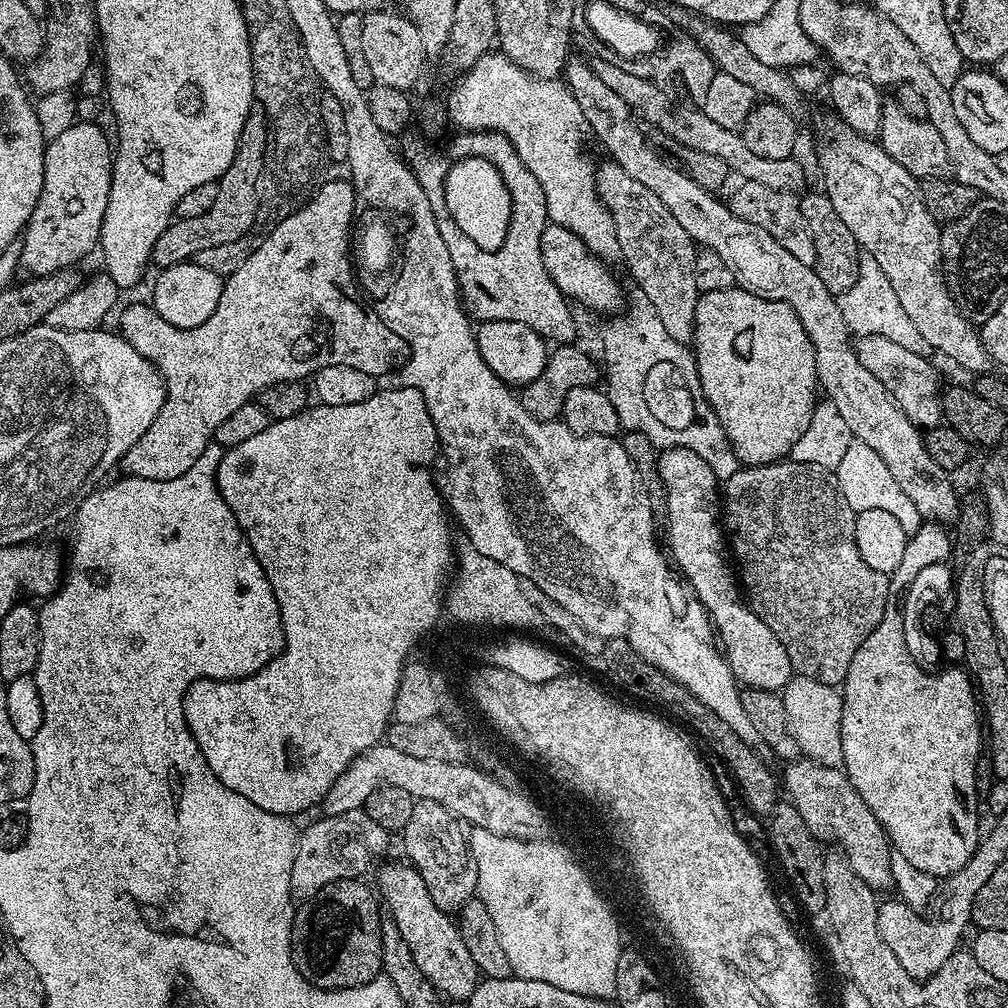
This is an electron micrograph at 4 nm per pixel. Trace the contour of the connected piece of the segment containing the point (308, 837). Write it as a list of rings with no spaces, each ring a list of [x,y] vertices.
[[[363,808],[337,816],[324,814],[321,817],[298,836],[294,870],[290,876],[292,894],[296,898],[318,894],[318,890],[322,890],[322,886],[330,886],[330,882],[363,877],[363,872],[388,848],[390,833],[378,826],[378,822],[374,822],[374,818],[370,818]]]

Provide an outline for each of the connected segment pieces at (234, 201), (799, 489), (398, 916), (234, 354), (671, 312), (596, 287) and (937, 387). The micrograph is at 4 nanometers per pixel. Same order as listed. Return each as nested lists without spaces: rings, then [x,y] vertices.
[[[252,107],[238,138],[234,162],[230,162],[226,174],[219,178],[220,189],[214,206],[210,206],[210,210],[206,210],[202,218],[173,219],[168,229],[158,238],[158,242],[154,242],[151,263],[157,264],[157,269],[191,261],[198,250],[210,250],[210,246],[226,246],[226,242],[234,242],[253,231],[252,226],[257,223],[256,212],[259,210],[260,175],[267,148],[267,132],[267,116],[263,108]]]
[[[791,458],[775,460],[772,464],[742,466],[722,484],[722,527],[726,533],[727,543],[730,545],[731,555],[734,557],[735,567],[738,569],[738,580],[742,585],[747,605],[754,614],[758,614],[758,618],[762,618],[762,622],[766,622],[766,626],[770,626],[770,630],[774,630],[778,642],[782,642],[782,646],[790,658],[793,669],[799,675],[814,678],[818,682],[843,685],[858,646],[862,646],[862,642],[872,633],[874,626],[878,626],[878,622],[882,622],[884,611],[890,602],[890,596],[888,596],[890,580],[885,573],[870,570],[870,566],[866,566],[866,562],[858,554],[856,513],[840,493],[833,469],[814,466],[810,462],[798,462]]]
[[[403,863],[388,864],[381,870],[379,899],[387,915],[394,918],[398,934],[402,934],[403,940],[410,946],[410,954],[414,954],[418,970],[430,978],[441,997],[457,1002],[468,1000],[476,989],[478,973],[474,958],[470,958],[470,950],[466,950],[466,942],[462,942],[457,921],[449,913],[434,906],[434,898],[430,898],[430,890],[426,882],[422,882],[422,874],[418,874],[411,863]]]
[[[330,186],[329,190],[324,191],[322,196],[310,206],[305,206],[297,212],[290,212],[285,220],[278,221],[270,228],[267,233],[269,236],[265,235],[261,239],[254,254],[250,254],[250,258],[246,258],[246,262],[242,262],[242,266],[238,266],[238,270],[234,270],[234,274],[227,276],[223,281],[224,289],[214,314],[211,314],[206,322],[200,326],[194,326],[193,329],[175,328],[156,313],[151,303],[148,302],[128,304],[124,309],[122,309],[123,307],[119,309],[119,312],[121,311],[119,335],[123,336],[126,342],[130,342],[130,346],[134,346],[134,350],[138,350],[138,354],[142,354],[142,358],[151,362],[159,370],[160,377],[164,380],[164,401],[162,410],[158,410],[158,418],[154,418],[154,422],[150,422],[150,430],[146,430],[146,434],[142,434],[142,438],[138,438],[138,442],[134,446],[130,446],[130,450],[124,455],[122,468],[125,468],[123,471],[127,475],[141,476],[147,480],[173,480],[184,476],[186,470],[194,462],[198,462],[198,458],[206,450],[206,446],[215,437],[218,426],[222,426],[222,422],[226,422],[226,418],[230,418],[230,414],[234,414],[234,410],[238,410],[238,406],[259,397],[260,391],[263,388],[269,388],[272,384],[281,384],[287,380],[303,381],[304,376],[311,377],[326,366],[350,366],[354,370],[362,370],[362,374],[370,374],[377,378],[383,378],[387,372],[399,373],[403,369],[404,361],[408,359],[408,346],[404,343],[404,339],[398,334],[394,334],[394,330],[387,328],[384,320],[378,318],[378,314],[373,312],[371,307],[364,305],[363,308],[360,305],[361,297],[358,295],[358,281],[354,275],[354,260],[350,255],[350,229],[354,224],[355,212],[355,199],[344,193],[340,186]]]
[[[605,159],[605,164],[595,169],[596,193],[610,210],[614,218],[614,230],[618,238],[620,256],[628,267],[639,291],[654,306],[654,314],[662,322],[662,327],[674,342],[688,346],[692,344],[694,334],[694,314],[698,293],[694,286],[694,258],[698,251],[697,244],[678,220],[658,199],[654,190],[646,190],[642,182],[630,178],[622,166],[612,159]]]
[[[551,222],[545,223],[540,235],[540,249],[542,262],[550,278],[569,301],[577,305],[580,303],[584,308],[593,308],[596,312],[608,312],[607,314],[619,313],[625,307],[624,292],[620,289],[615,274],[608,269],[611,267],[588,251],[582,238],[566,230],[566,226],[558,226]]]
[[[878,334],[861,336],[855,341],[858,362],[886,386],[892,400],[921,430],[932,428],[932,421],[938,420],[937,405],[942,399],[942,383],[936,368],[928,356],[914,354],[914,350],[906,350],[906,346],[898,346],[898,342],[890,342],[890,338],[882,338]]]

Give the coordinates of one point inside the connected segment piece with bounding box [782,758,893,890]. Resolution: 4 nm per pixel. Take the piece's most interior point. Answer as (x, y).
(823, 795)

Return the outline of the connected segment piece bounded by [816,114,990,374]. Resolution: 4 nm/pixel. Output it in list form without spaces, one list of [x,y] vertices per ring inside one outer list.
[[[838,115],[822,117],[816,128],[816,136],[820,139],[820,172],[824,175],[822,191],[830,198],[838,218],[846,222],[846,227],[850,234],[854,234],[861,249],[869,252],[874,262],[882,266],[886,278],[890,278],[890,286],[894,286],[894,294],[898,294],[898,302],[902,302],[902,310],[906,310],[910,322],[918,326],[918,334],[926,338],[933,353],[941,352],[946,359],[953,360],[969,374],[987,373],[990,357],[980,340],[977,325],[960,311],[948,290],[948,281],[944,278],[940,259],[942,228],[926,206],[921,181],[912,176],[906,166],[898,166],[898,162],[894,162],[894,158],[890,158],[890,154],[886,154],[884,147],[875,139],[858,134]]]

